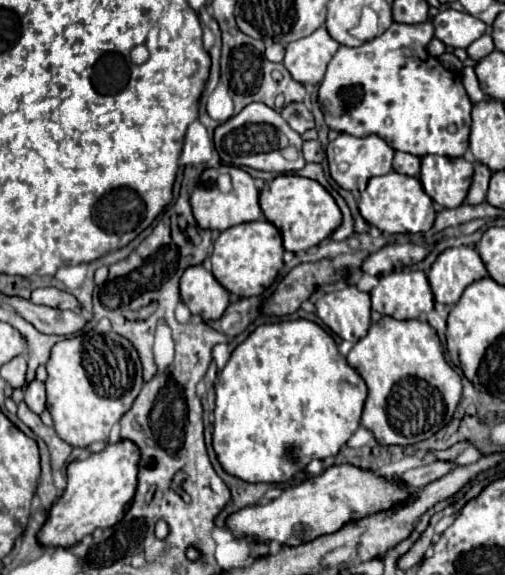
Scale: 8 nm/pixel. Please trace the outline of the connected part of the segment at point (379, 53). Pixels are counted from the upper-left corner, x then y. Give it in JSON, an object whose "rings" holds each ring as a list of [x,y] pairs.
{"rings":[[[393,22],[381,36],[351,48],[341,46],[331,58],[325,78],[319,84],[319,108],[325,116],[325,124],[331,130],[347,132],[357,138],[371,134],[381,136],[391,144],[393,150],[409,152],[415,156],[447,156],[459,158],[469,148],[469,128],[471,128],[471,100],[463,88],[461,76],[443,68],[443,64],[427,52],[427,44],[433,38],[433,24],[399,24]]]}

